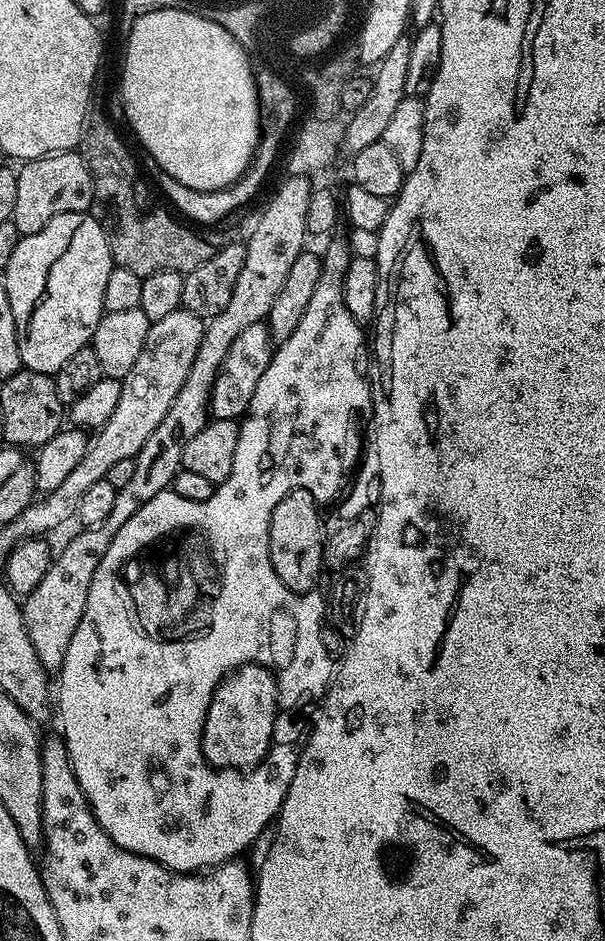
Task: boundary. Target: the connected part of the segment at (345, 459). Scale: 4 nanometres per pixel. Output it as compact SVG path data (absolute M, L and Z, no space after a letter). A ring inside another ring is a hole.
M336 234L336 235L333 235L333 236L332 236L332 237L331 237L331 239L329 239L329 240L328 240L328 241L327 241L327 244L328 244L328 249L326 249L326 250L325 250L325 252L322 252L322 259L321 259L321 262L320 262L320 265L321 265L321 266L322 266L322 275L321 275L321 276L320 276L320 277L318 277L318 286L314 286L314 294L313 294L313 296L312 296L312 297L311 297L311 298L310 298L310 306L309 306L309 307L308 307L308 309L307 309L307 310L306 310L306 314L302 314L302 322L298 322L298 330L294 330L294 334L290 334L290 338L286 338L286 339L285 339L285 340L284 340L284 341L283 341L283 342L282 342L282 343L281 343L281 344L280 344L280 345L279 345L279 347L277 347L277 348L276 348L276 349L275 349L275 351L273 351L273 354L272 354L272 361L271 361L271 362L270 362L270 366L269 366L269 367L268 367L268 369L267 369L267 370L266 370L266 374L262 374L262 378L258 378L258 386L254 386L254 398L250 398L250 406L249 406L249 407L248 407L248 410L247 410L247 412L245 412L245 413L244 413L244 415L243 415L243 417L242 417L242 419L241 419L241 420L240 420L240 421L239 421L239 425L240 425L240 437L239 437L239 438L238 438L238 450L234 450L234 470L233 470L233 471L232 471L232 473L231 473L231 474L230 474L230 478L226 478L226 482L222 482L222 483L221 483L221 484L218 484L218 485L215 485L215 487L213 487L213 490L212 490L212 496L211 496L211 497L210 497L210 498L206 498L206 499L205 499L205 500L203 500L203 501L202 501L202 502L190 502L190 501L189 501L189 500L187 500L187 499L186 499L186 498L178 498L178 494L174 494L174 493L173 493L173 492L171 492L171 490L165 490L165 491L162 491L162 492L159 492L159 494L157 494L157 496L155 496L155 497L154 497L154 498L150 498L150 502L146 502L146 503L145 503L145 504L141 504L141 505L140 505L140 508L139 508L139 509L138 509L138 510L137 510L137 512L135 512L135 513L134 513L134 514L133 514L133 515L132 515L132 516L131 516L131 517L130 517L130 519L128 519L128 521L126 521L126 523L125 523L125 524L124 524L124 525L123 525L123 526L122 526L122 530L118 530L118 534L114 534L114 538L113 538L113 539L112 539L112 541L111 541L111 542L110 542L110 546L109 546L109 547L108 547L108 549L107 549L107 550L106 550L106 554L105 554L105 555L104 555L104 557L103 557L103 558L102 558L102 562L98 562L98 570L94 570L94 578L93 578L93 579L92 579L92 581L91 581L91 582L90 582L90 594L89 594L89 595L88 595L88 597L87 597L87 598L86 598L86 610L82 610L82 618L81 618L81 619L80 619L80 621L79 621L79 622L78 622L78 630L74 630L74 638L70 638L70 646L66 646L66 658L65 658L65 659L64 659L64 661L63 661L63 662L62 662L62 666L61 666L61 667L60 667L60 670L59 670L59 673L58 673L58 679L60 679L60 728L61 728L61 730L60 730L60 729L59 729L59 731L60 731L60 732L61 732L61 733L62 733L62 739L63 739L63 742L64 742L64 745L65 745L65 746L66 746L66 750L67 750L67 751L68 751L68 757L69 757L69 758L70 758L70 771L71 771L71 772L72 772L72 784L76 784L76 788L80 788L80 796L84 796L84 808L88 808L88 816L92 816L92 824L101 824L101 825L102 825L102 827L104 827L104 829L105 829L105 830L106 830L106 834L107 834L107 835L108 835L108 836L109 836L109 837L110 837L110 839L111 839L111 840L113 840L113 841L114 841L114 842L115 842L115 843L116 843L116 845L117 845L117 846L118 846L118 847L120 847L120 848L124 848L124 849L125 849L125 851L127 851L127 852L128 852L128 853L132 853L132 854L134 854L134 855L138 855L138 856L145 856L145 857L146 857L146 858L150 858L150 859L151 859L151 860L156 860L156 861L157 861L157 862L159 862L159 864L165 864L165 866L167 866L167 868L170 868L170 869L172 869L172 870L173 870L173 871L176 871L176 872L192 872L192 871L195 871L195 870L204 870L204 869L207 869L207 868L208 868L208 867L209 867L209 866L215 866L215 865L218 865L218 864L223 864L223 863L224 863L224 861L226 861L226 860L230 860L230 859L233 859L233 858L234 858L234 857L237 857L237 856L238 856L238 855L239 855L239 854L240 854L240 853L238 853L238 852L240 852L240 851L242 851L242 850L243 850L243 848L244 848L244 851L245 851L245 849L247 849L247 848L248 848L248 847L251 847L251 844L253 844L253 843L254 843L254 842L255 842L255 841L256 841L256 836L257 836L257 834L259 834L259 833L260 833L260 830L261 830L261 828L263 828L263 827L264 827L264 825L265 825L265 824L267 824L267 823L269 823L269 821L271 821L271 820L272 820L272 819L273 819L273 816L272 816L272 815L271 815L271 814L269 814L269 813L268 813L268 812L258 812L258 818L256 818L256 798L274 798L274 797L276 797L276 796L280 796L280 797L281 797L281 798L282 798L282 799L285 799L285 798L286 798L286 794L287 794L287 793L288 793L288 788L287 788L287 787L286 787L286 774L284 774L284 770L286 770L286 768L280 768L280 762L278 762L278 768L272 768L272 770L270 770L270 772L268 772L268 770L264 770L264 756L266 756L266 754L268 754L268 750L270 750L270 732L296 732L296 733L297 733L297 734L298 734L298 735L300 735L300 736L301 736L301 737L303 737L303 736L304 736L304 735L305 735L305 732L306 732L306 720L305 720L305 724L304 724L304 720L303 720L303 718L302 718L302 717L300 717L300 715L302 715L302 714L303 714L303 712L304 712L304 706L303 706L303 704L302 704L302 702L303 702L303 700L308 700L308 699L310 699L310 698L311 698L311 696L316 696L316 698L320 698L320 697L323 697L323 695L324 695L324 693L325 693L325 692L327 692L327 690L328 690L328 685L329 685L329 684L331 684L331 683L332 683L332 681L333 681L333 679L334 679L334 657L333 657L333 656L331 656L331 655L330 655L330 654L325 654L325 653L324 653L324 648L320 648L320 636L316 636L316 620L320 620L320 596L316 596L316 592L307 592L307 593L308 593L308 596L292 596L292 592L288 592L288 588L284 588L284 584L278 584L278 583L277 583L277 581L276 581L276 578L275 578L275 577L274 577L274 575L272 575L272 569L270 569L270 567L269 567L269 566L268 566L268 562L267 562L267 560L265 560L265 543L266 543L266 542L267 542L267 540L268 540L268 531L269 531L269 530L270 530L270 522L271 522L271 514L272 514L272 511L273 511L273 510L274 510L274 508L275 508L275 506L277 506L277 504L278 504L278 502L281 502L281 500L282 500L282 498L284 498L284 497L286 497L286 494L290 494L290 492L291 492L291 491L292 491L292 490L294 490L294 489L295 489L295 488L301 488L301 489L302 489L302 490L308 490L308 491L309 491L309 492L310 492L310 494L312 494L312 495L313 495L313 497L314 497L314 498L315 498L315 499L316 499L316 500L317 500L317 502L324 502L324 500L332 500L332 499L333 499L333 500L332 500L332 501L335 501L335 500L336 500L336 499L337 499L337 497L336 497L336 498L335 498L335 496L336 496L336 491L341 491L341 489L343 489L343 488L344 488L344 487L345 487L345 485L344 485L344 484L343 484L343 482L342 482L342 481L340 481L340 476L341 476L341 475L342 475L342 474L346 474L346 473L347 473L347 472L349 472L349 470L350 470L350 466L351 466L351 465L352 465L352 452L356 452L356 438L355 438L355 432L354 432L354 431L352 431L352 429L351 429L351 426L353 426L353 423L354 423L354 422L355 422L355 418L354 418L354 410L357 410L357 409L360 409L360 408L368 408L368 407L370 407L370 405L371 405L371 404L372 404L372 381L371 381L371 379L370 379L370 376L369 376L369 372L370 372L370 348L369 348L369 345L368 345L368 344L367 344L367 343L366 343L366 340L365 340L365 344L364 344L364 332L363 332L363 330L362 330L362 329L360 329L360 328L363 328L363 327L362 327L362 324L361 324L361 321L358 321L358 320L355 320L355 318L353 318L353 317L352 317L352 315L351 315L351 314L350 314L350 310L346 310L346 302L345 302L345 301L344 301L344 275L345 275L345 274L346 274L346 270L347 270L347 269L348 269L348 267L349 267L349 266L350 266L350 262L351 262L351 261L352 261L352 258L353 258L353 255L352 255L352 247L351 247L351 246L350 246L350 245L348 245L348 242L347 242L347 239L345 239L345 237L344 237L344 236L343 236L343 235L342 235L342 236L341 236L341 237L340 237L340 234ZM256 660L258 660L258 662L262 662L262 666L264 666L264 670L268 670L268 672L270 672L270 674L272 674L272 676L274 676L274 678L276 678L276 682L278 682L278 690L280 690L280 696L272 696L272 694L270 694L270 682L262 682L262 686L256 686ZM256 732L268 732L268 738L266 738L266 746L264 746L264 750L262 750L262 754L260 754L260 756L258 756L258 758L256 758ZM254 764L256 764L256 798L230 798L230 778L238 778L238 776L242 776L242 780L244 780L244 778L248 778L248 782L250 782L250 780L252 780L252 778L254 778L254 774L252 774L252 770L254 770Z

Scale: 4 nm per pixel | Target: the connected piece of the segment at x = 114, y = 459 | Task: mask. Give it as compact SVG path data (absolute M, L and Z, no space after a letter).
M183 310L152 321L146 334L146 342L142 346L142 354L138 354L138 362L134 362L130 374L123 378L114 414L110 414L103 428L91 437L82 462L78 462L78 466L70 470L66 480L52 492L41 495L11 523L11 531L16 531L17 537L36 538L41 534L48 534L44 532L66 523L68 519L71 521L75 517L82 494L86 494L86 490L90 490L94 482L105 479L110 466L122 462L122 458L135 458L139 454L146 438L154 434L154 426L162 422L178 390L182 388L182 382L190 372L190 362L194 362L194 354L202 340L204 325L205 321Z

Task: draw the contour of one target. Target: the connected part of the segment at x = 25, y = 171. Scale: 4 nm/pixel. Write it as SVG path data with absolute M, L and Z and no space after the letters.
M79 151L56 152L52 156L43 156L37 160L21 163L16 177L18 178L18 194L11 220L14 226L18 226L21 236L29 236L42 230L42 226L46 226L50 218L58 218L58 214L88 212L92 207L92 175L88 172L86 162Z

